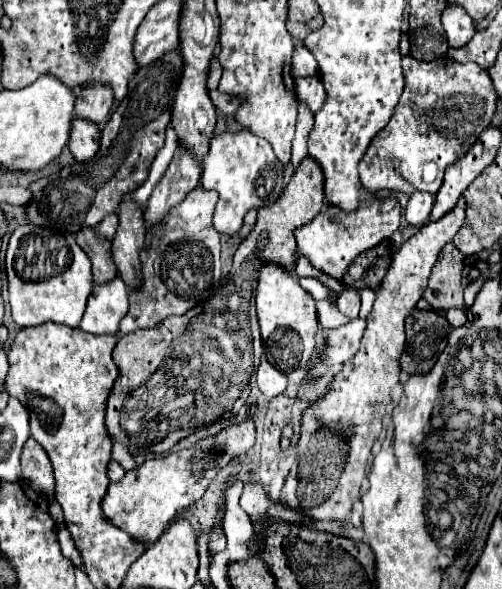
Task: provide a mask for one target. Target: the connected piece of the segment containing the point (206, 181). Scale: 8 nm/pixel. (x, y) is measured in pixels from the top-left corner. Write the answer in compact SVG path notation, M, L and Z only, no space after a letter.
M224 131L210 141L208 157L202 161L200 185L204 189L214 189L220 195L214 213L214 229L222 235L236 235L250 209L272 205L280 197L284 187L284 167L274 157L266 139L246 131Z

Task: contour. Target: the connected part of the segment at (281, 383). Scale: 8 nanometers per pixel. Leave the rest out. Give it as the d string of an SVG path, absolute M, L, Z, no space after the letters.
M266 359L260 363L256 371L256 383L258 389L268 398L276 397L285 391L288 379L287 376L272 367Z

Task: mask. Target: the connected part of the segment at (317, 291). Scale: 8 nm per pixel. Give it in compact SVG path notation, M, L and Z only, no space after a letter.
M302 277L302 279L300 279L300 285L302 285L316 301L326 299L328 293L330 293L330 289L328 289L326 285L322 285L318 279L312 279L312 277Z

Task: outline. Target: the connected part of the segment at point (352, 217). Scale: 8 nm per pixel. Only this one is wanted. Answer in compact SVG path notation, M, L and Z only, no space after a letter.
M394 197L384 201L372 199L370 209L358 209L358 213L340 213L340 209L338 211L328 209L326 205L322 213L318 213L312 223L308 223L308 227L304 225L296 231L296 243L298 251L306 255L316 269L340 281L358 253L364 253L376 247L380 241L392 237L398 225L400 225L400 205Z

